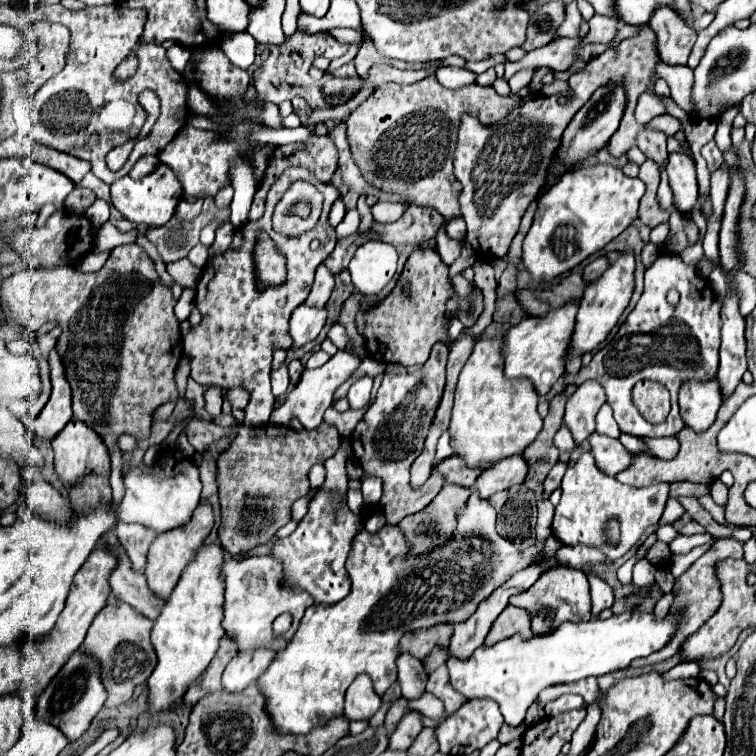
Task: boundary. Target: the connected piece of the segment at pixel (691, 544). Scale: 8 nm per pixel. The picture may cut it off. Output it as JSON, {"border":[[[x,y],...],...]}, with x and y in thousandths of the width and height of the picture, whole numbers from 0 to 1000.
{"border":[[[931,704],[931,706],[915,706],[915,709],[897,706],[897,709],[886,717],[886,728],[889,728],[892,733],[910,733],[915,725],[929,722],[929,720],[934,720],[934,717],[939,717],[939,714],[944,714],[944,712],[942,712],[942,706],[937,706],[937,704]]]}

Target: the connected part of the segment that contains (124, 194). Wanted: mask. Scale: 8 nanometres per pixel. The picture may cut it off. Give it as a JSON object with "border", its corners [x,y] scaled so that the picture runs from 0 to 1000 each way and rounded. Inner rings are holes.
{"border":[[[212,217],[201,230],[196,230],[188,238],[175,238],[172,233],[164,233],[156,241],[151,241],[146,251],[148,251],[148,272],[153,272],[164,283],[164,288],[196,299],[220,296],[228,288],[235,267],[241,265],[238,241],[233,238],[230,228],[220,217]]]}

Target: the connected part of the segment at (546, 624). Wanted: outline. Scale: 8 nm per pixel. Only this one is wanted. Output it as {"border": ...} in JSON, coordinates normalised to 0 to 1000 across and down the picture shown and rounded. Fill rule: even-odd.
{"border":[[[735,749],[735,751],[725,751],[722,757],[717,757],[717,762],[712,765],[712,770],[677,788],[675,799],[688,802],[688,804],[698,804],[706,815],[704,815],[704,833],[706,839],[720,839],[733,833],[741,823],[770,823],[780,817],[780,772],[778,772],[778,762],[770,754],[754,751],[754,749]]]}

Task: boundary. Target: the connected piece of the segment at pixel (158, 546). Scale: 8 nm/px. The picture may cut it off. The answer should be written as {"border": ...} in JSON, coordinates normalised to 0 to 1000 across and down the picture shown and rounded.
{"border":[[[265,664],[262,672],[257,675],[257,683],[251,685],[249,693],[238,696],[238,698],[230,698],[228,704],[217,704],[212,706],[201,720],[198,720],[198,728],[196,728],[196,741],[193,741],[193,770],[196,770],[196,778],[201,778],[201,783],[206,783],[206,788],[212,788],[214,794],[222,794],[222,788],[228,786],[230,775],[235,772],[238,762],[241,762],[241,751],[246,751],[259,730],[267,725],[272,709],[278,706],[280,701],[280,693],[283,693],[283,683],[280,683],[280,672],[275,669],[275,664]]]}

